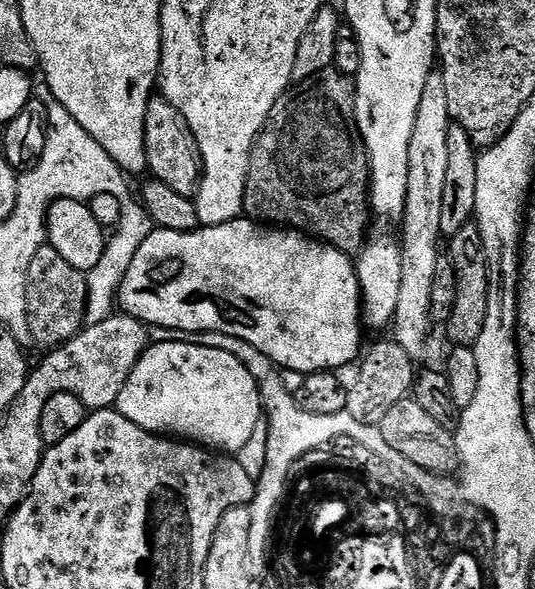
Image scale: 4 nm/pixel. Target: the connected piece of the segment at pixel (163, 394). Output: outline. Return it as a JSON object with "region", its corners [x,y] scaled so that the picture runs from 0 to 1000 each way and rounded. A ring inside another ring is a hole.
{"region":[[[288,581],[273,589],[245,626],[215,686],[237,715],[303,742],[329,742],[406,769],[441,769],[462,756],[477,722],[490,716],[492,689],[477,640],[445,606],[417,593],[333,581]]]}

